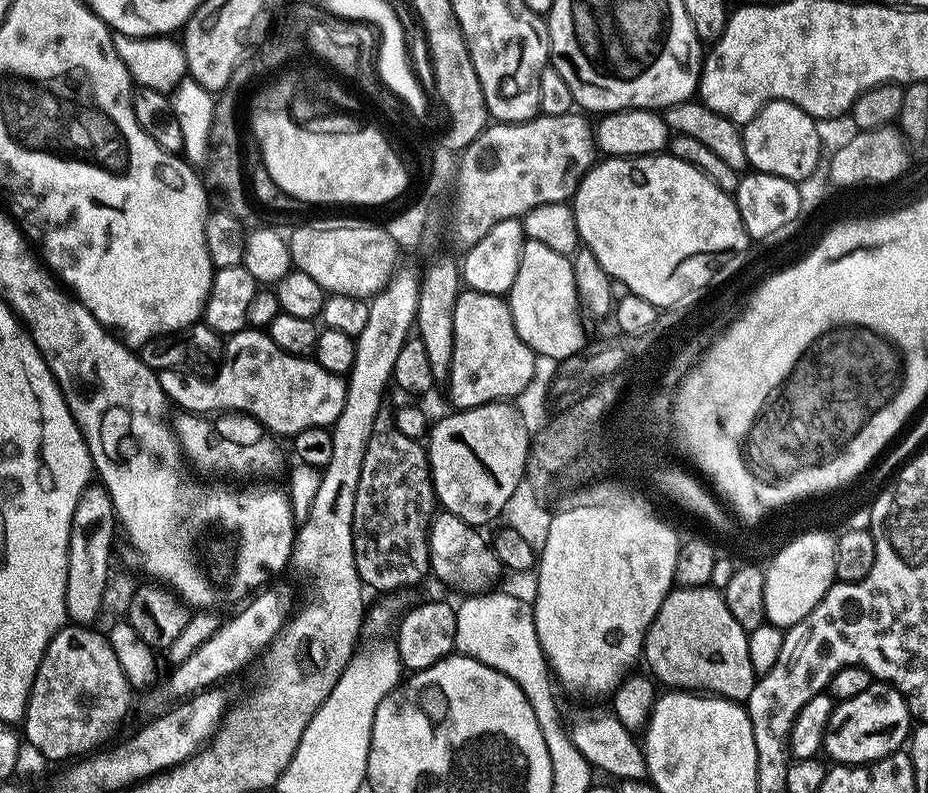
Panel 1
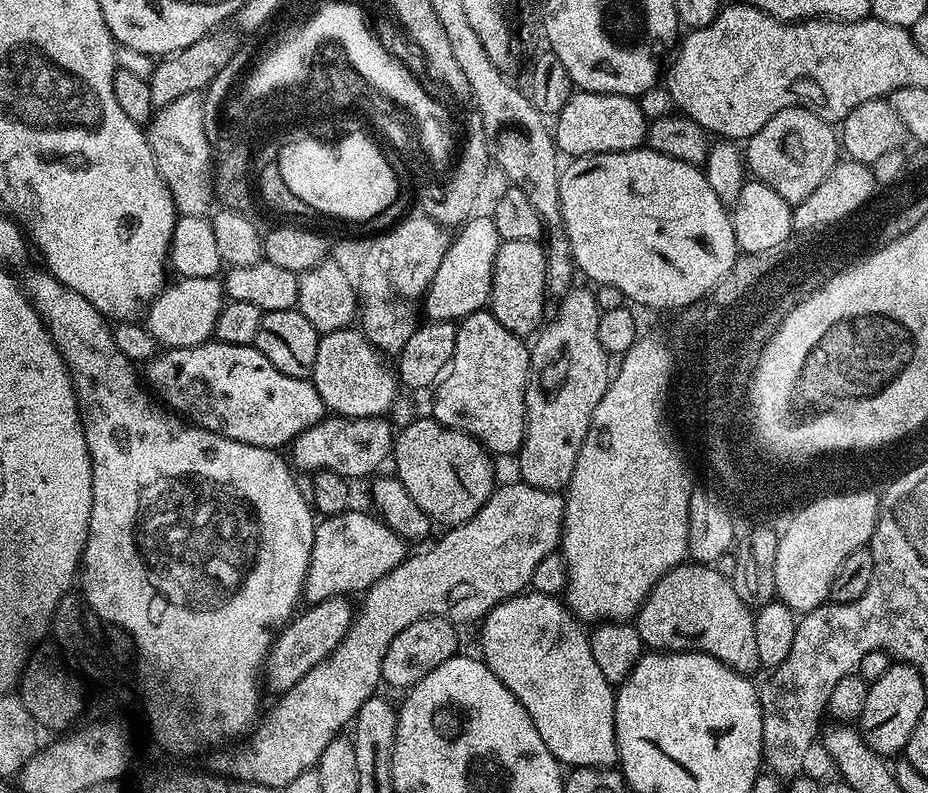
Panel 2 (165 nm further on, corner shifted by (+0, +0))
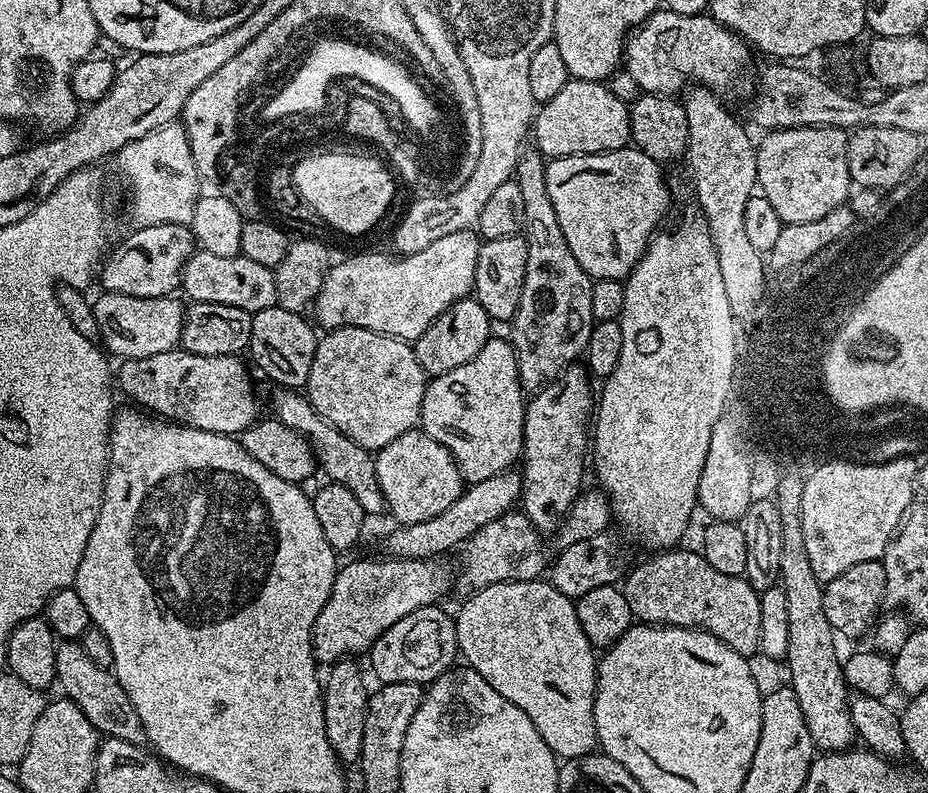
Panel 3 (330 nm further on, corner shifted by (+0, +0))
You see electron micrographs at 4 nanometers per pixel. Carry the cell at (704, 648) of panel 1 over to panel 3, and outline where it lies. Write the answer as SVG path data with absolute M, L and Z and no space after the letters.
M684 546L660 550L649 556L652 557L642 561L633 572L631 569L622 580L626 602L630 602L632 615L639 623L701 628L726 642L726 646L738 654L752 658L759 653L760 593L751 588L743 576L714 570L699 551L687 552Z

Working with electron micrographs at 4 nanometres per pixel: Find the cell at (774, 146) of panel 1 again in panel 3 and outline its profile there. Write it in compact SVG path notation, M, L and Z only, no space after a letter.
M774 128L763 133L756 144L756 183L759 195L765 196L778 213L781 225L818 222L849 199L854 185L848 165L849 133L842 128Z

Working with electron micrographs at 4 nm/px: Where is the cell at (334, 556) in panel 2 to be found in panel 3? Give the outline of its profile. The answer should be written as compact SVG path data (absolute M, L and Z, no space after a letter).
M509 470L494 474L494 478L486 478L477 484L468 484L466 491L458 498L458 502L446 506L438 518L430 522L414 522L403 526L393 527L392 537L388 544L391 555L401 556L407 560L428 560L440 558L451 548L459 549L486 522L494 522L502 514L513 511L520 504L522 491L522 476L519 471Z

